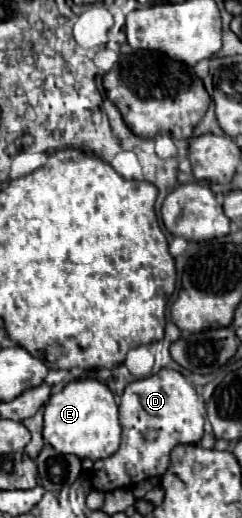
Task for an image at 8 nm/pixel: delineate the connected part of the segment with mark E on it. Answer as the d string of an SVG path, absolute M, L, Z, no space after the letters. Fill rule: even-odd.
M72 381L62 391L52 395L44 405L44 439L62 455L76 455L80 459L98 461L116 453L120 445L118 405L110 389L96 381Z

